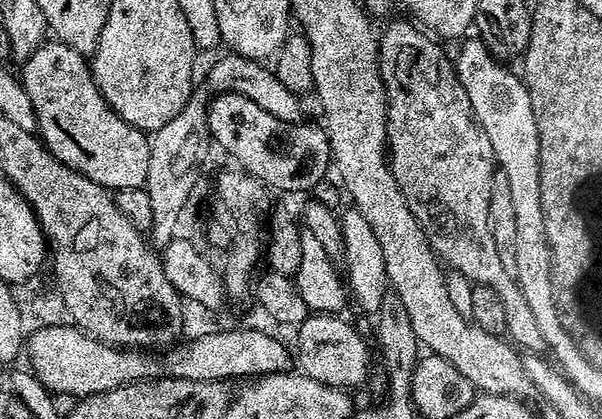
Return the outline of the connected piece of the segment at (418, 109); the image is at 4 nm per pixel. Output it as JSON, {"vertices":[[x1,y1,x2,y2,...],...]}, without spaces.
{"vertices":[[389,19,387,21,389,24,385,26,384,32,382,28,382,31,379,33,378,43,380,45,380,77,384,83,386,102,388,103,388,146,386,152,390,157,392,173,398,182,398,190,402,190,402,198,406,198,406,206,410,206,414,218,418,218,418,222,422,226,426,238,432,243,432,249,436,251,437,257,439,257,449,269,452,267,451,271,453,273,465,276,467,280,472,281,473,285,489,288,490,290,494,290,494,294,498,294,498,298,506,310,506,324,508,326,508,331,506,333,507,339,511,341,513,345,519,346,521,349,528,348,524,350,527,350,529,353,539,353,545,345,541,331,538,330,538,321,534,318,534,313,531,310,529,303,526,302,522,286,519,285,519,282,514,278,513,273,502,262,502,256,498,254,498,246,494,242,494,234,490,230,490,198,492,197,492,190,494,187,492,175,497,175,498,172,496,155,490,146,490,138,486,138,486,134,480,129,480,125,476,123,476,118,473,116,472,107,470,106,470,98,466,98,466,90,462,90,462,82,458,82,458,74,456,73,453,57,451,55,447,56,447,54,444,53,443,46,435,44,435,42,440,42,433,39,427,31,417,27,411,19,408,19,409,21,391,20,392,19]]}

